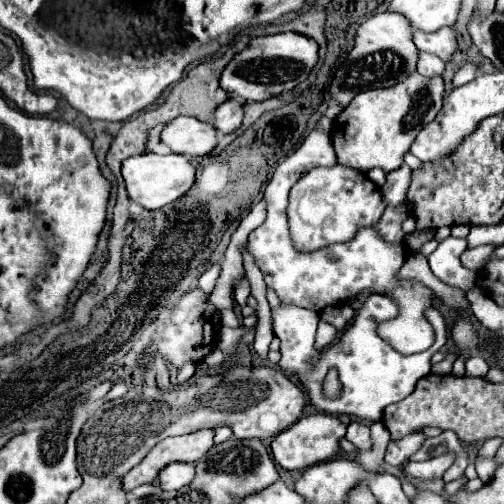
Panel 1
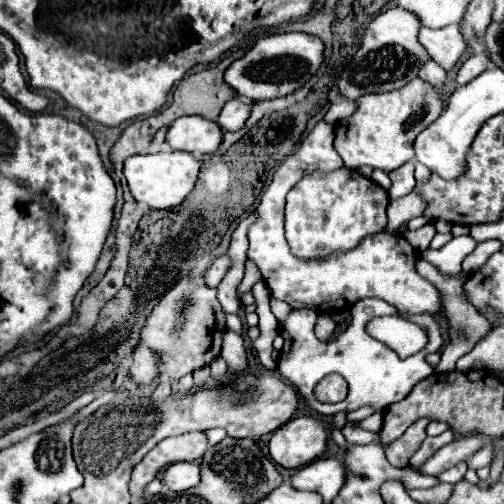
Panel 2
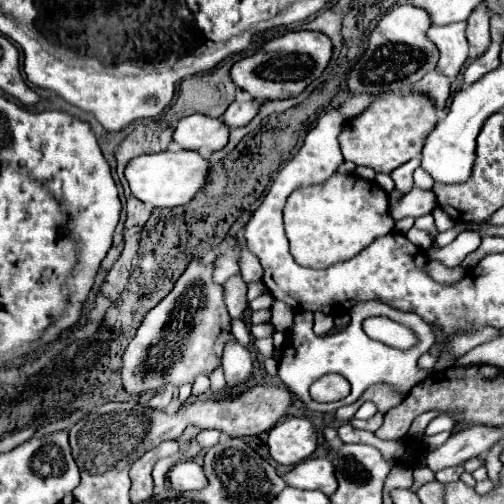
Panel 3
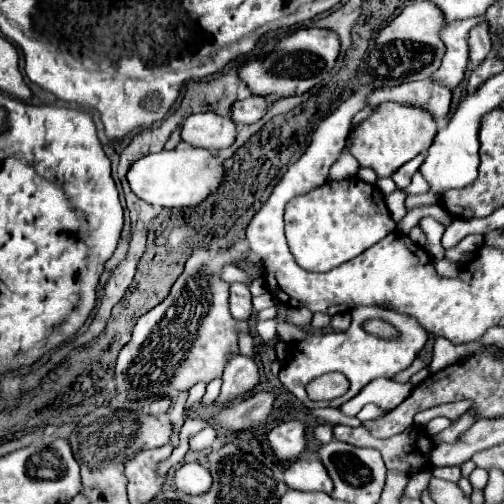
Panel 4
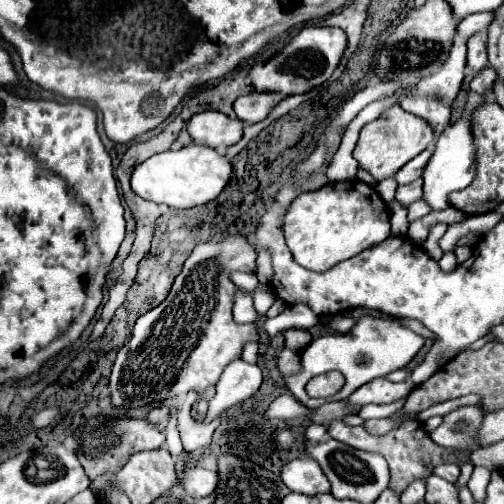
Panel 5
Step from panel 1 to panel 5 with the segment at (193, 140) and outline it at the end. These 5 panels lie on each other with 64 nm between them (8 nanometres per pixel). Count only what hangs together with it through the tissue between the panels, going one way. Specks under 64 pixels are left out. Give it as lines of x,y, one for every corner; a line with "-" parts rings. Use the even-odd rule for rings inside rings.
206,110
194,114
188,122
188,132
194,142
206,144
212,148
232,146
242,138
244,122
236,116
226,116
216,110

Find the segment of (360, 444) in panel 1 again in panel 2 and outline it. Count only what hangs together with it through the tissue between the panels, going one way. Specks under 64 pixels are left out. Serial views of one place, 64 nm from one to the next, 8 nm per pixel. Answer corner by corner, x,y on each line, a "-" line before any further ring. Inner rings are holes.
346,424
342,428
342,434
346,438
348,444
370,444
376,440
376,434
374,432
368,432
368,430
362,430
360,426
356,424

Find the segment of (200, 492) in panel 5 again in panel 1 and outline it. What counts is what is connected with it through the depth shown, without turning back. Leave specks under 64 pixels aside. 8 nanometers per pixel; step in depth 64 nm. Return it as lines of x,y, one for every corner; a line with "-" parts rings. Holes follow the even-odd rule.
172,462
166,468
160,470
158,482
162,490
180,490
188,486
196,476
194,464
184,464
184,462

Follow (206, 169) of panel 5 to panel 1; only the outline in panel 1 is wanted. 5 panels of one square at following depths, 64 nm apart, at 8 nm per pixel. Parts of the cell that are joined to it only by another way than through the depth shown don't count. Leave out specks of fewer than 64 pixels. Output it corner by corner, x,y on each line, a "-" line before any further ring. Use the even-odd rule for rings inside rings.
150,154
126,158
122,162
122,176
124,176
130,200
138,202
142,208
158,210
158,208
164,208
166,204
172,204
192,188
196,168
192,166
190,158
182,154
162,154
162,158
148,158
148,156

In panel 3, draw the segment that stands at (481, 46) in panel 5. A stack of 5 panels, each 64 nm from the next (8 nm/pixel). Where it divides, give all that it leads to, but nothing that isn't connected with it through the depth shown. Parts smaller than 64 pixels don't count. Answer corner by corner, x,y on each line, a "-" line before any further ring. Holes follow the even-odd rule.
480,6
472,12
472,16
468,18
468,28
466,28
466,38
470,42
470,46
474,48
476,56
482,56
486,52
486,48
490,46
490,12

